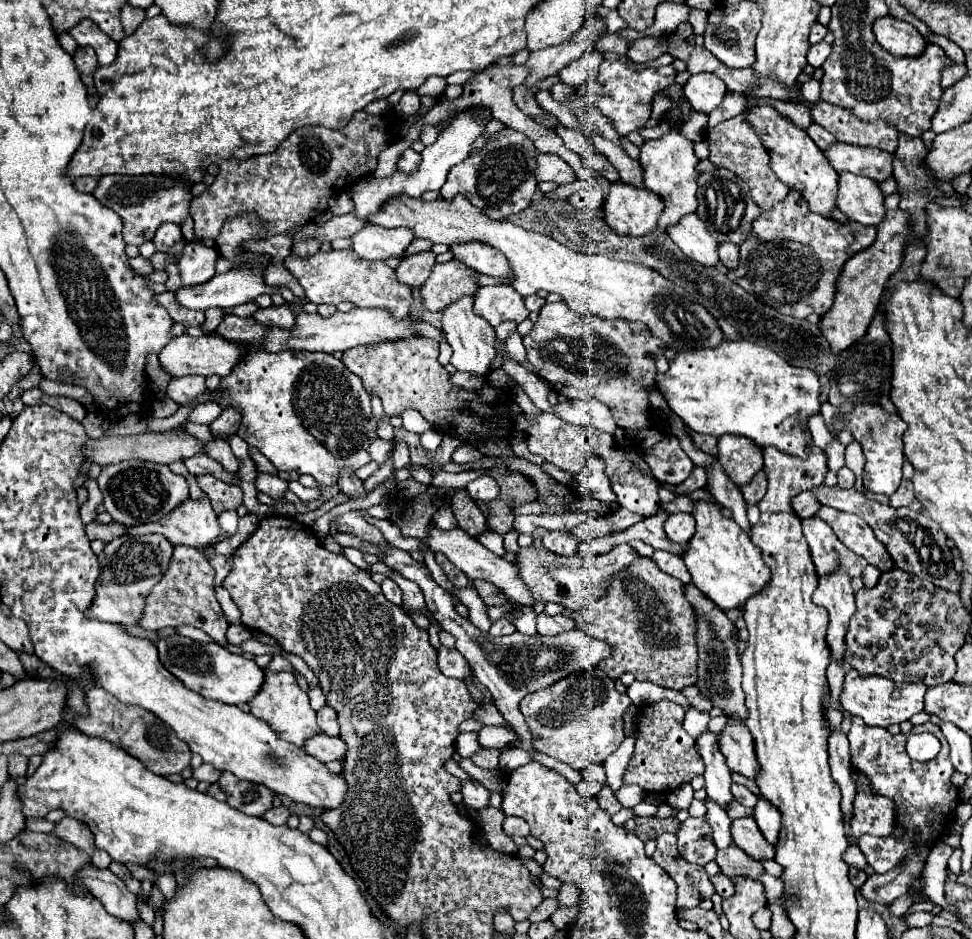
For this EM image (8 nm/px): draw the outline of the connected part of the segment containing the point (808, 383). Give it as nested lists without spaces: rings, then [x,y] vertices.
[[[722,340],[716,348],[678,352],[676,358],[670,360],[670,368],[664,374],[656,374],[654,384],[666,398],[672,412],[678,414],[682,422],[694,432],[712,434],[716,438],[722,434],[746,436],[760,448],[774,446],[786,454],[806,458],[806,444],[812,442],[812,436],[802,428],[802,424],[820,410],[820,382],[812,370],[790,366],[774,350],[746,340]]]

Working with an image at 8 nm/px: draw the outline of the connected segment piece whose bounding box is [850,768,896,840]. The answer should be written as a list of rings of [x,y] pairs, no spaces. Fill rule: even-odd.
[[[856,768],[852,770],[852,774],[856,774],[856,802],[852,808],[850,838],[858,840],[864,834],[876,834],[876,836],[892,834],[896,822],[892,800],[872,794],[868,780]]]

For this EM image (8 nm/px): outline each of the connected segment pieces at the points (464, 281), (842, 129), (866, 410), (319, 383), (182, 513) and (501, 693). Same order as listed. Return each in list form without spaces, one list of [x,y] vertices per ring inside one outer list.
[[[450,260],[446,264],[436,264],[432,276],[420,290],[424,308],[430,312],[438,312],[460,300],[462,296],[474,296],[474,292],[480,288],[480,284],[476,282],[476,274],[478,272],[464,266],[464,262]]]
[[[800,94],[800,104],[806,104],[810,108],[810,116],[816,124],[824,126],[836,140],[846,142],[846,144],[856,144],[856,146],[870,146],[878,148],[884,152],[894,154],[896,152],[896,142],[898,142],[898,130],[888,124],[888,122],[864,122],[856,118],[850,110],[828,104],[828,102],[814,102],[810,104],[808,100],[802,98]]]
[[[856,404],[854,412],[846,414],[846,428],[852,430],[852,436],[862,444],[864,456],[866,456],[866,466],[862,472],[862,482],[864,488],[870,492],[880,492],[880,494],[894,494],[902,482],[902,464],[904,464],[904,454],[902,454],[902,434],[906,430],[906,422],[898,414],[886,412],[878,404]]]
[[[234,314],[224,316],[224,320],[216,328],[216,334],[244,346],[244,356],[232,368],[232,374],[220,380],[220,386],[216,390],[220,390],[222,394],[220,398],[216,398],[216,404],[220,404],[222,410],[230,406],[240,410],[240,438],[244,438],[250,446],[258,448],[276,466],[276,470],[310,474],[322,488],[332,486],[338,482],[342,468],[348,466],[358,470],[360,466],[370,462],[368,446],[372,440],[378,438],[370,396],[364,390],[360,378],[346,370],[346,366],[342,366],[342,362],[336,360],[332,354],[306,350],[282,350],[278,354],[268,352],[262,344],[266,332],[268,328],[256,324],[254,318],[240,318]]]
[[[188,498],[188,502],[176,506],[172,514],[166,514],[158,522],[134,526],[130,528],[128,534],[130,536],[162,534],[174,546],[186,544],[192,548],[202,548],[214,544],[214,540],[222,534],[222,530],[208,498],[200,500]]]
[[[348,512],[340,518],[336,518],[338,522],[338,530],[340,532],[348,532],[348,534],[356,534],[360,540],[372,542],[374,546],[384,546],[384,554],[380,554],[380,560],[400,572],[400,576],[416,582],[420,586],[420,590],[424,592],[426,598],[426,608],[430,610],[432,618],[438,620],[438,624],[450,632],[456,638],[456,650],[468,660],[472,674],[478,678],[480,684],[484,684],[494,700],[494,706],[500,710],[500,714],[504,716],[504,720],[516,730],[520,744],[518,746],[510,746],[510,750],[504,750],[504,754],[500,754],[500,764],[498,768],[504,772],[510,772],[518,766],[524,766],[528,762],[532,762],[532,752],[536,752],[536,748],[532,746],[532,734],[528,734],[528,726],[524,722],[524,716],[518,710],[520,700],[534,690],[540,690],[544,686],[550,686],[552,682],[558,682],[560,678],[566,678],[568,674],[580,672],[580,670],[588,670],[588,668],[596,668],[602,660],[606,660],[612,654],[612,648],[606,642],[598,642],[592,636],[584,634],[584,630],[580,630],[578,626],[574,626],[572,630],[560,632],[556,636],[526,636],[520,632],[514,632],[510,636],[502,636],[502,638],[492,638],[488,632],[478,630],[468,618],[462,618],[456,610],[454,610],[454,602],[452,596],[442,590],[430,576],[430,570],[426,568],[426,564],[416,562],[408,552],[398,550],[394,546],[390,546],[386,542],[386,538],[382,536],[382,532],[374,526],[370,526],[360,512]]]

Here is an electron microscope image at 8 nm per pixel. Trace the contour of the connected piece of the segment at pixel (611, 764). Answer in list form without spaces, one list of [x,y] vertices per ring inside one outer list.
[[[626,736],[626,740],[620,744],[616,752],[612,752],[604,760],[604,770],[606,770],[606,784],[616,792],[620,788],[620,768],[626,768],[630,756],[634,752],[634,738]]]

